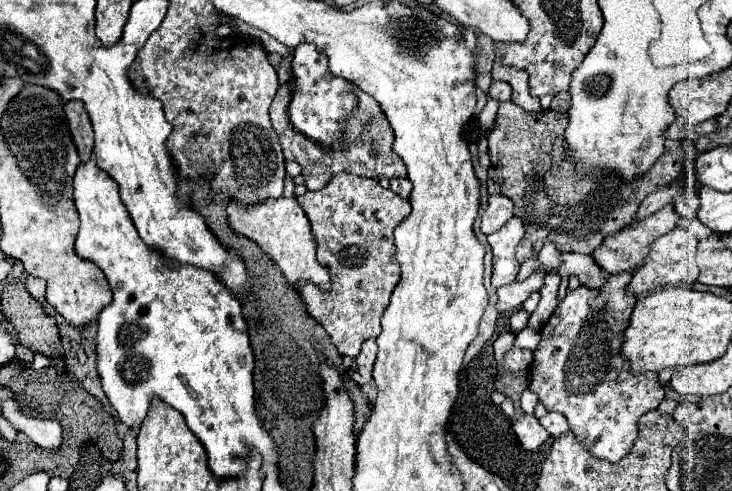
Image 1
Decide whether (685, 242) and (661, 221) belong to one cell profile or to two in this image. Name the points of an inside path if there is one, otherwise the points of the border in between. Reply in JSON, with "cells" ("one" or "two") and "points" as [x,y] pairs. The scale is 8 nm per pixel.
{"cells":"two","points":[[633,273],[646,263],[646,258],[650,253],[652,244],[674,228]]}

